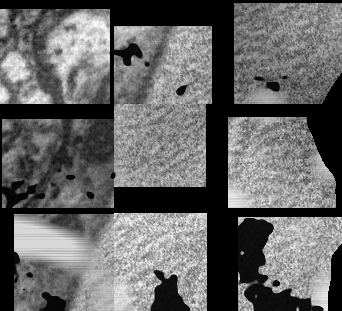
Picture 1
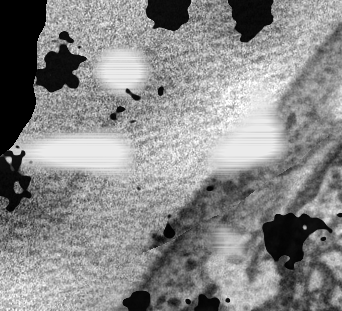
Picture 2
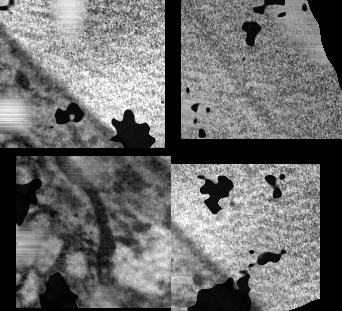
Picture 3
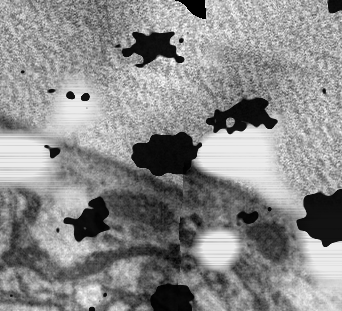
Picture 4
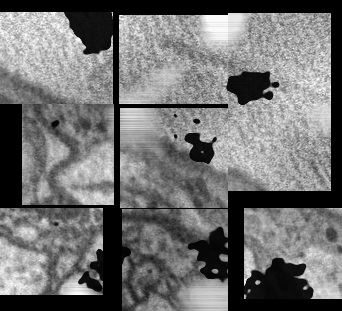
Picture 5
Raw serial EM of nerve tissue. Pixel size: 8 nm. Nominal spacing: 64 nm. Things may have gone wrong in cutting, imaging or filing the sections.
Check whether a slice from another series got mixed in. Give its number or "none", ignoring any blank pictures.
none

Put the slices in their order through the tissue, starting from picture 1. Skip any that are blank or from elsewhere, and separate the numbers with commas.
1, 4, 3, 2, 5

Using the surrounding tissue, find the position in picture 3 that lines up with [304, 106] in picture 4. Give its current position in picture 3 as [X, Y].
[119, 4]

